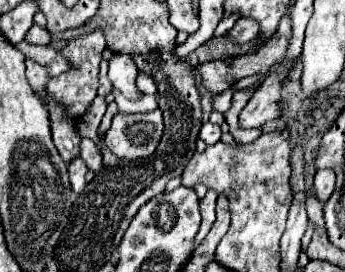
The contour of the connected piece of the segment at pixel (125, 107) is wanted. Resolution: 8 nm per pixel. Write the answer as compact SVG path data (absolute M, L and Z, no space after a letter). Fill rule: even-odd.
M113 89L111 93L113 93L115 103L117 103L121 113L147 113L147 111L157 109L157 97L153 97L153 95L143 93L139 99L127 99L117 89Z

